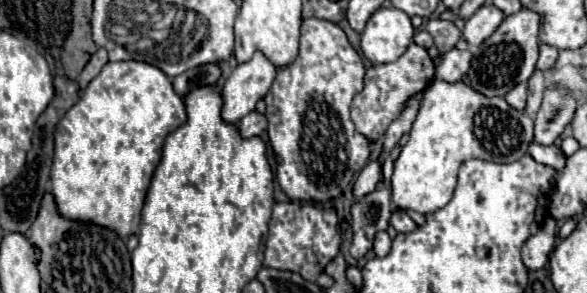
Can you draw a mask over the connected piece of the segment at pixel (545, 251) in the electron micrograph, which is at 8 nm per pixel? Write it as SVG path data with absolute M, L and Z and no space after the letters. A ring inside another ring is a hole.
M548 218L540 226L540 230L524 242L522 246L524 264L530 270L540 270L548 262L548 256L554 248L554 240L556 240L556 222L554 218Z

